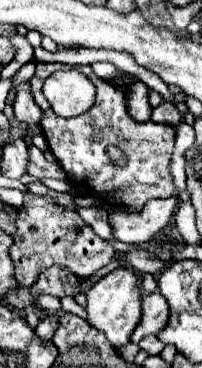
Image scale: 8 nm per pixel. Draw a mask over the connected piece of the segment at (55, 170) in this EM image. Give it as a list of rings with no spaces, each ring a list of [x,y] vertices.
[[[30,145],[30,163],[28,163],[28,175],[36,177],[38,180],[42,180],[44,178],[66,179],[64,169],[62,169],[57,162],[49,162],[44,159],[42,151],[40,151],[38,147],[34,147],[34,145]]]

